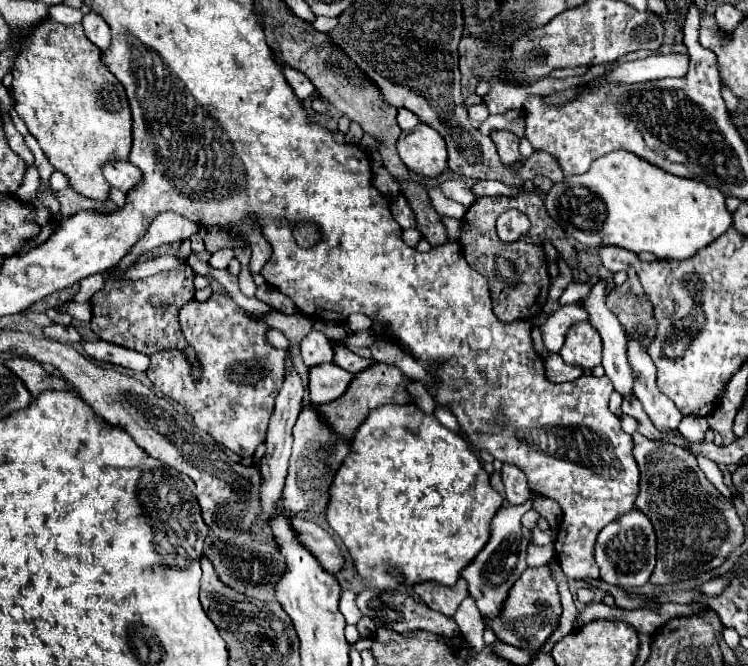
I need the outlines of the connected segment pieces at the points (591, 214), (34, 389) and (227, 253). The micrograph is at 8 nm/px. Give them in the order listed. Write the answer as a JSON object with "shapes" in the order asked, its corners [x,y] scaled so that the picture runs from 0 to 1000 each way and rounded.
{"shapes":[[[[818,227],[797,239],[786,260],[754,266],[727,296],[733,323],[783,374],[810,368],[845,380],[874,380],[880,389],[920,389],[949,368],[979,338],[963,284],[939,272],[909,269],[840,227]]],[[[16,536],[16,539],[5,542],[5,548],[11,554],[16,554],[32,572],[32,578],[37,581],[43,596],[51,596],[51,590],[56,590],[61,584],[78,584],[78,587],[91,584],[86,569],[61,560],[51,542],[32,539],[32,536]]],[[[294,374],[294,377],[289,377],[286,383],[281,383],[281,398],[286,401],[286,404],[302,404],[305,401],[305,395],[310,392],[310,386],[313,386],[313,377],[310,374]]]]}

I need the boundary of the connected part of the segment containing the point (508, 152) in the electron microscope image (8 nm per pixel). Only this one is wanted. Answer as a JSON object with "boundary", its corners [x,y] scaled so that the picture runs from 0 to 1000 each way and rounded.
{"boundary":[[[658,197],[655,200],[671,245],[684,248],[693,242],[693,206],[684,197]]]}

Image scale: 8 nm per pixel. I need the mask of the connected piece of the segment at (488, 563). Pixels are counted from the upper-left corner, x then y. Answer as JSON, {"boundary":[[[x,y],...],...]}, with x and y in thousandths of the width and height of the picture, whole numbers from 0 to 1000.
{"boundary":[[[713,742],[711,749],[697,758],[682,758],[674,755],[674,761],[663,770],[660,782],[658,782],[658,803],[655,812],[650,815],[650,821],[639,830],[636,842],[631,842],[620,857],[618,857],[618,869],[623,869],[626,875],[626,890],[628,896],[634,896],[636,911],[644,923],[644,929],[658,929],[668,923],[671,905],[679,896],[682,881],[690,875],[690,869],[701,860],[703,854],[703,821],[706,812],[698,809],[698,785],[695,776],[711,764],[713,752],[719,746]]]}

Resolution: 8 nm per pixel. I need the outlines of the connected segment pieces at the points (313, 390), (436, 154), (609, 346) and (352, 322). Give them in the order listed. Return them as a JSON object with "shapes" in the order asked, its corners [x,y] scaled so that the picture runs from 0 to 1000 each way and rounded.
{"shapes":[[[[433,545],[414,554],[414,602],[420,608],[449,602],[473,569],[471,560],[455,554],[449,545]]],[[[559,185],[551,200],[537,200],[529,212],[537,245],[556,263],[586,266],[596,254],[596,218],[588,200],[567,185]]],[[[797,425],[789,443],[781,449],[781,464],[789,470],[789,485],[799,494],[807,524],[805,551],[810,566],[818,572],[821,587],[832,596],[845,593],[845,551],[837,533],[837,500],[832,497],[826,476],[810,461],[810,431]]],[[[479,470],[479,473],[465,476],[460,488],[463,488],[468,497],[487,497],[487,494],[495,494],[495,491],[497,491],[497,482],[492,482],[484,470]]]]}

